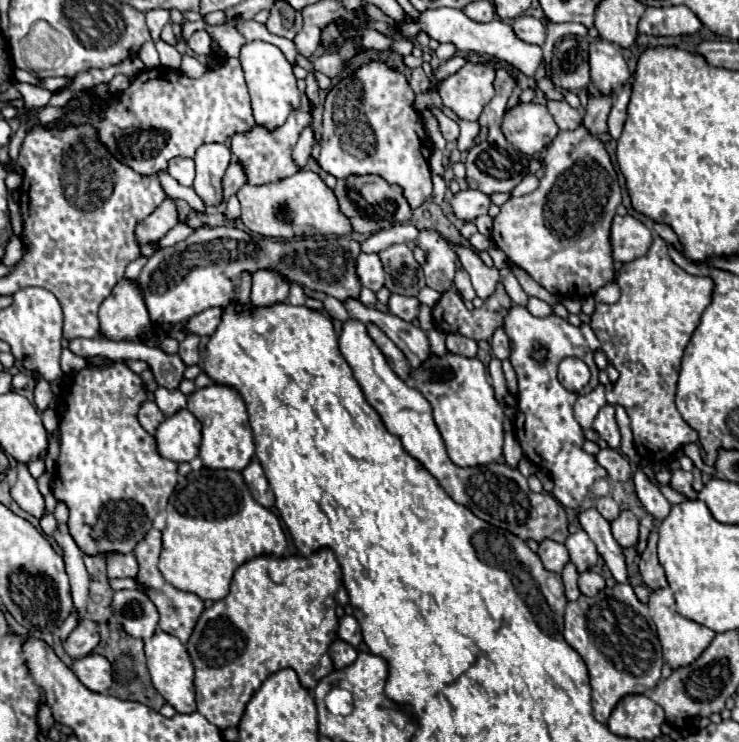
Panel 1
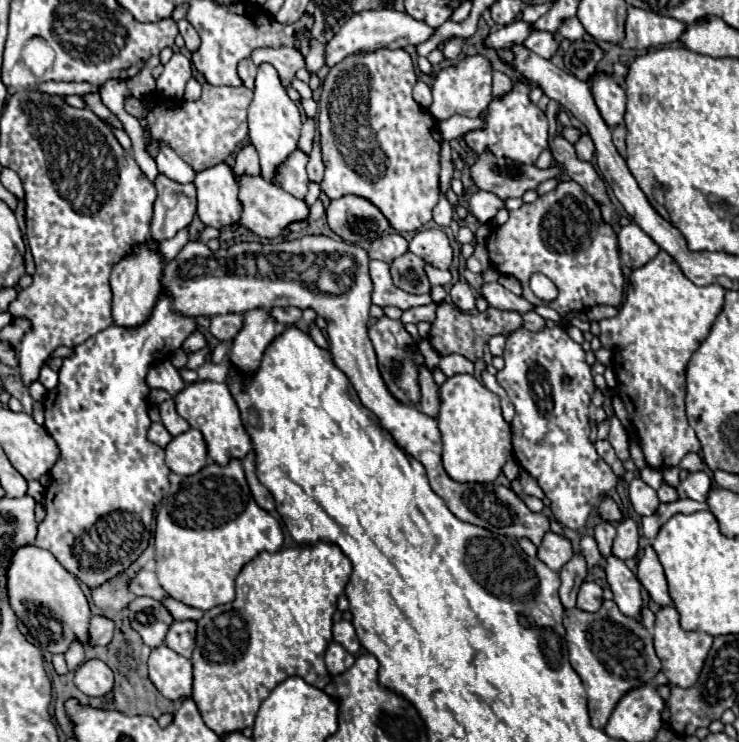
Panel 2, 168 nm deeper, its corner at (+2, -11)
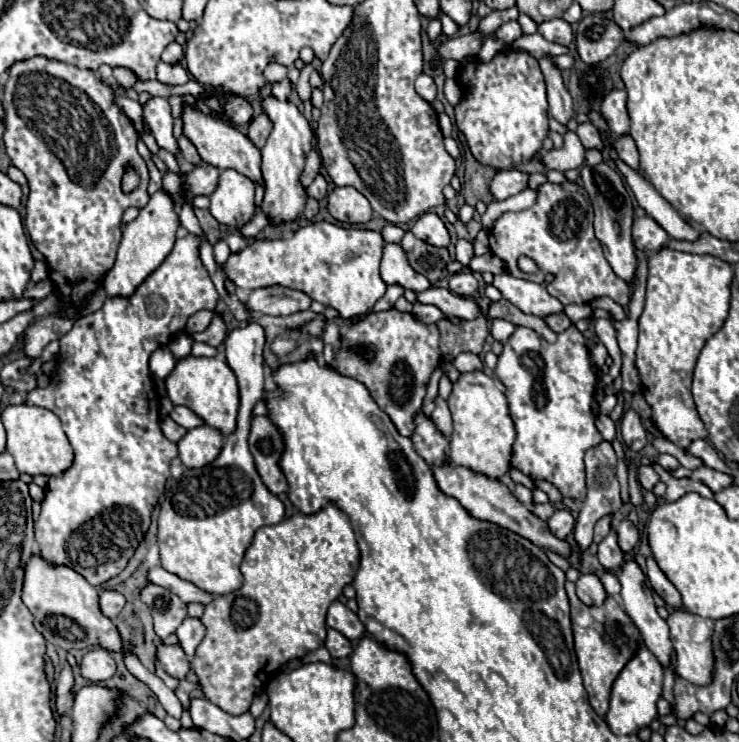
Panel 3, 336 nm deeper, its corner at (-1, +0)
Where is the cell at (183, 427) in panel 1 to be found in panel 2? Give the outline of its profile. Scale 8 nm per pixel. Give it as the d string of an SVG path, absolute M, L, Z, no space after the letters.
M190 429L172 439L166 447L166 465L178 475L194 475L208 463L208 449L202 433Z

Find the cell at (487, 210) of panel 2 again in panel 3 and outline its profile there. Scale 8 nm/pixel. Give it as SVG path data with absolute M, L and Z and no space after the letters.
M499 170L489 184L489 192L495 200L505 200L527 188L527 174L517 170Z

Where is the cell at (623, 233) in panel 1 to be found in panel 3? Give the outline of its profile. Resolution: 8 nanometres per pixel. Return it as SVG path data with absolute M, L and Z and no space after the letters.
M641 216L633 222L633 244L637 250L651 254L661 250L669 242L669 234L651 218Z

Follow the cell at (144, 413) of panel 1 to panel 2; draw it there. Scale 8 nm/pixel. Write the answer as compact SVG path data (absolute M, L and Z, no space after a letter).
M152 423L150 431L148 431L148 439L160 447L166 447L172 441L172 435L166 431L166 427L162 423Z

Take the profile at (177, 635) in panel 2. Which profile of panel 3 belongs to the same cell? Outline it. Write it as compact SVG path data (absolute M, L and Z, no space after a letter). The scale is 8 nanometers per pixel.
M185 618L181 622L181 626L177 628L177 638L179 638L179 644L181 648L185 650L185 654L191 658L195 654L195 648L201 644L203 636L205 636L205 626L201 624L199 618Z

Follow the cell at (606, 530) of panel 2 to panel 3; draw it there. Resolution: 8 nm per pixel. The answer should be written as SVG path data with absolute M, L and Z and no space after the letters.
M611 528L611 532L609 532L609 534L603 538L603 542L599 544L597 556L599 556L599 562L601 562L607 570L613 570L613 568L617 568L617 566L623 564L625 554L621 552L621 548L619 548L619 544L617 544L617 532L615 532L615 528Z

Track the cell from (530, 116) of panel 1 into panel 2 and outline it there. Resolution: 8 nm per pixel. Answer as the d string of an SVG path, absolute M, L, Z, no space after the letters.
M514 81L512 91L504 97L496 97L490 101L484 113L484 127L468 131L464 135L466 145L476 153L484 153L486 149L496 157L508 157L518 163L534 163L538 155L548 147L548 121L544 111L538 109L530 101L530 85L526 81Z

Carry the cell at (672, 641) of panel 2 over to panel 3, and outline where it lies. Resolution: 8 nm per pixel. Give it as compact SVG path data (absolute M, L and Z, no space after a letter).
M677 608L669 614L667 626L671 630L671 642L673 650L677 654L677 674L693 684L705 686L711 682L711 672L713 672L713 652L711 652L711 632L713 632L713 622L709 618L699 618L685 608Z

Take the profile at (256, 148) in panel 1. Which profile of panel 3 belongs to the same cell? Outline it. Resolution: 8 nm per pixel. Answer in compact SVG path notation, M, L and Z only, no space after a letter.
M311 150L309 154L307 154L307 160L305 160L305 170L303 170L303 174L301 174L301 184L303 184L303 188L307 188L311 182L313 182L313 178L319 174L319 168L321 168L321 156L315 152L315 150Z

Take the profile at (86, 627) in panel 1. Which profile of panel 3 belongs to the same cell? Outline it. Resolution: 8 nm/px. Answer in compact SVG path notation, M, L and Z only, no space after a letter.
M115 590L101 592L101 596L99 596L99 608L101 608L101 612L109 620L117 618L117 614L123 610L123 606L125 606L125 598L119 592L115 592Z

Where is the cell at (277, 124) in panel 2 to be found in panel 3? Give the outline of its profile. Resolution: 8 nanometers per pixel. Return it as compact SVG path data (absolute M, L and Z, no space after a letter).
M273 94L263 98L261 102L263 114L271 120L273 130L267 138L267 144L261 148L263 156L263 180L265 180L265 198L261 210L273 220L273 224L291 222L297 216L303 214L305 208L305 188L299 184L299 176L303 172L305 156L311 150L313 130L305 116L299 112L299 108L289 100L279 100Z

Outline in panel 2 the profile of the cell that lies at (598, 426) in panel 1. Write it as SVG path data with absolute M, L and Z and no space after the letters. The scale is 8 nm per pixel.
M612 417L610 419L610 435L608 435L608 441L616 449L616 455L618 455L620 461L626 461L630 457L630 451L628 451L628 433L622 427L622 423L618 421L618 417Z

